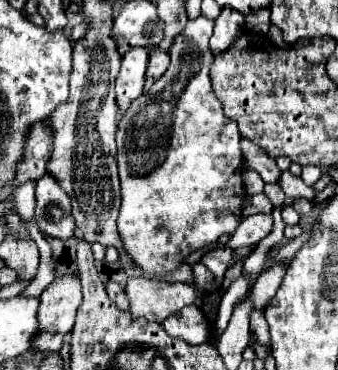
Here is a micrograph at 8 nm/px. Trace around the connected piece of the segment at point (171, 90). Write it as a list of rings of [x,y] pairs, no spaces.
[[[199,16],[197,20],[187,22],[187,28],[175,38],[169,50],[169,70],[131,104],[131,108],[121,118],[115,136],[123,198],[117,228],[125,242],[125,250],[149,280],[165,278],[175,268],[179,268],[191,252],[215,244],[219,236],[227,232],[235,232],[235,228],[243,220],[241,206],[247,194],[241,178],[241,134],[237,130],[237,124],[223,116],[221,102],[211,90],[211,34],[213,20]]]

